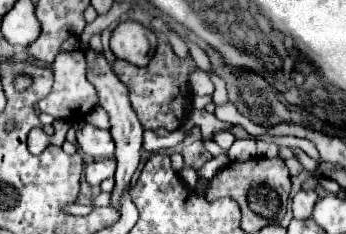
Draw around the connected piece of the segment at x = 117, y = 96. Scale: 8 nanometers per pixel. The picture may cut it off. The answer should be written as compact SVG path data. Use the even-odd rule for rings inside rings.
M80 44L86 60L88 60L88 80L94 84L96 92L98 92L98 98L100 98L100 106L108 112L110 116L110 134L116 142L116 160L118 160L118 168L116 168L116 188L114 188L114 194L112 194L112 206L118 208L118 198L122 194L122 190L130 184L131 178L134 174L134 170L138 168L140 164L140 150L142 150L142 126L136 118L136 112L132 110L132 104L130 104L130 98L128 98L128 88L120 82L120 78L112 72L108 60L104 58L104 54L100 52L94 52L88 44Z

